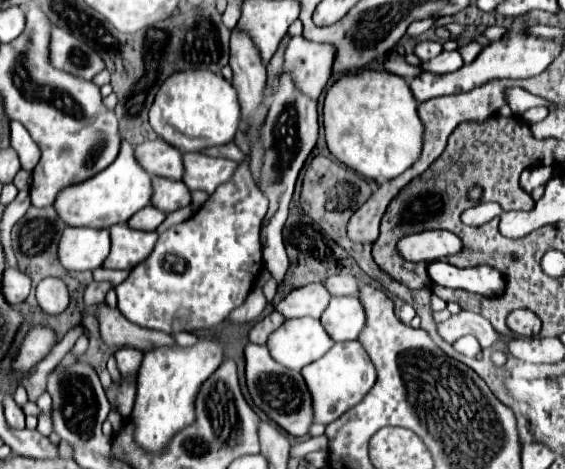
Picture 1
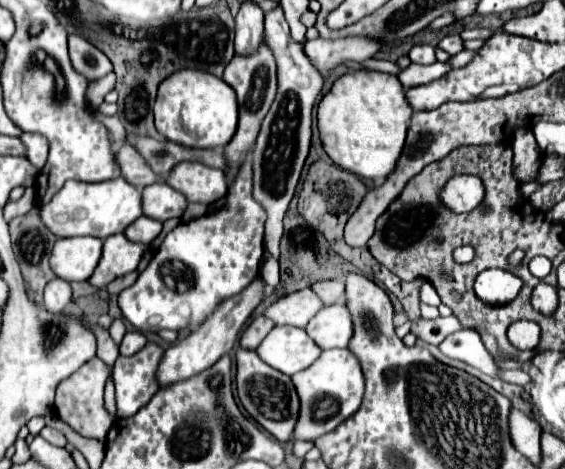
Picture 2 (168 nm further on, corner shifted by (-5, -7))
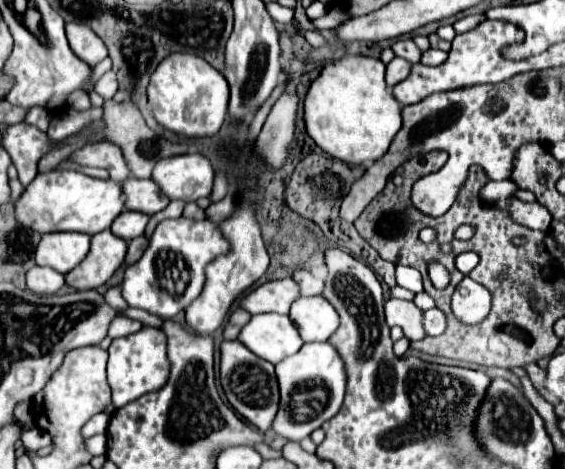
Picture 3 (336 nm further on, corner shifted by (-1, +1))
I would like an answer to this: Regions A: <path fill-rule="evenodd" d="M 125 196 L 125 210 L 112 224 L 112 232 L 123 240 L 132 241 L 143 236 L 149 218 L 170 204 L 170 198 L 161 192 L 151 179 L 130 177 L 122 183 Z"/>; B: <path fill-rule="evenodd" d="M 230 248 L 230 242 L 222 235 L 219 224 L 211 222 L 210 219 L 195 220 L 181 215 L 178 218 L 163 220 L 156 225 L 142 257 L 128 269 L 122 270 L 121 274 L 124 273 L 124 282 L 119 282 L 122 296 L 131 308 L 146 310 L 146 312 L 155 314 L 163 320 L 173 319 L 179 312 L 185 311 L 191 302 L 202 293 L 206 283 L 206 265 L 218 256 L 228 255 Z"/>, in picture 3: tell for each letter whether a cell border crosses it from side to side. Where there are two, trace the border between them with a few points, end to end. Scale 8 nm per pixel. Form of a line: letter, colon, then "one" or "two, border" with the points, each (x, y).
A: two, border (125, 209), (143, 211), (151, 216)
B: one

